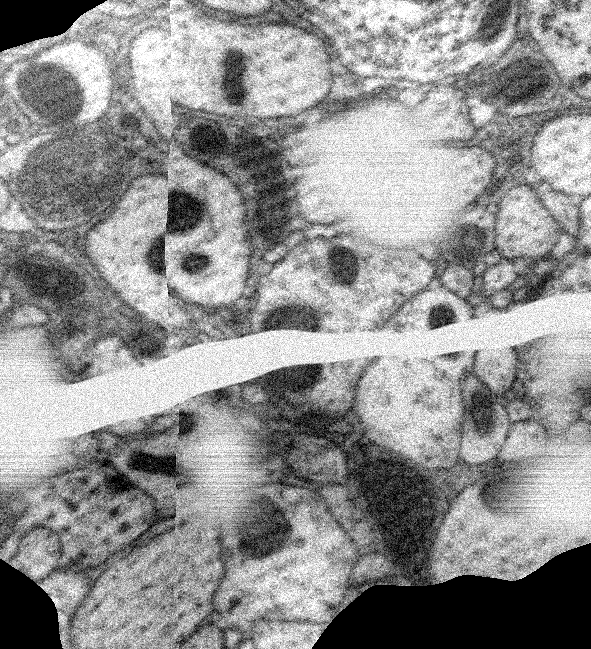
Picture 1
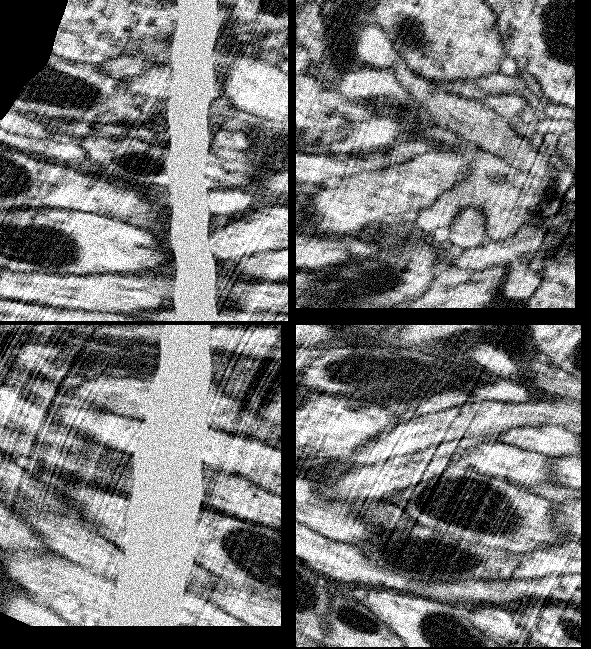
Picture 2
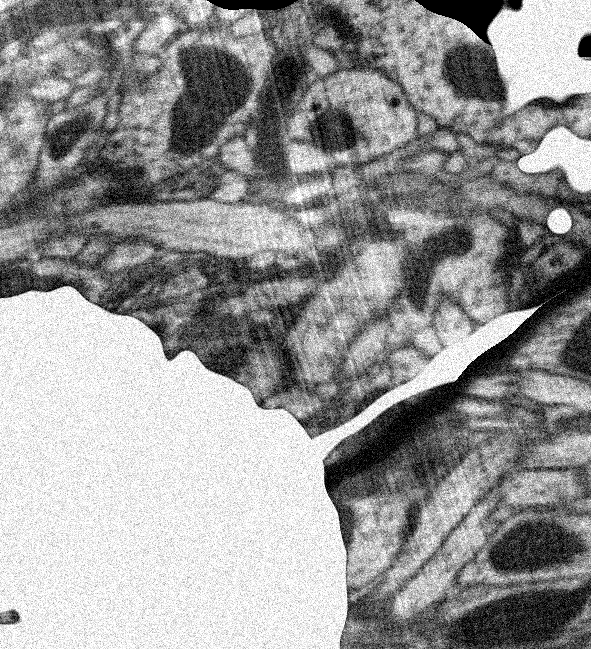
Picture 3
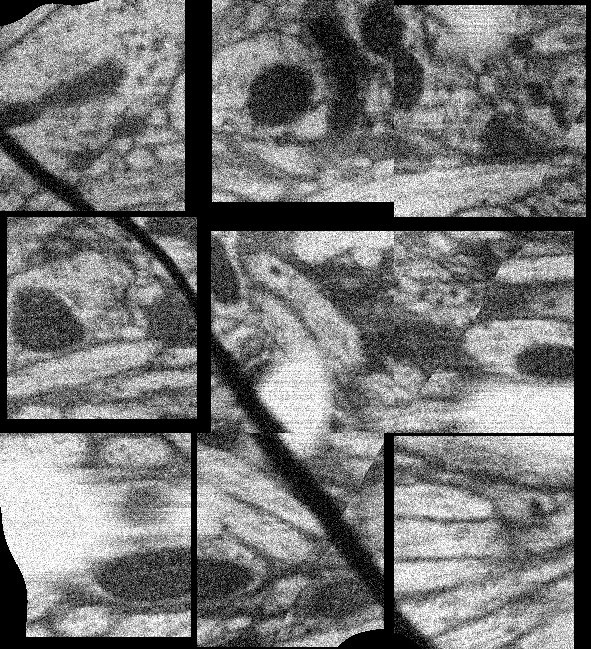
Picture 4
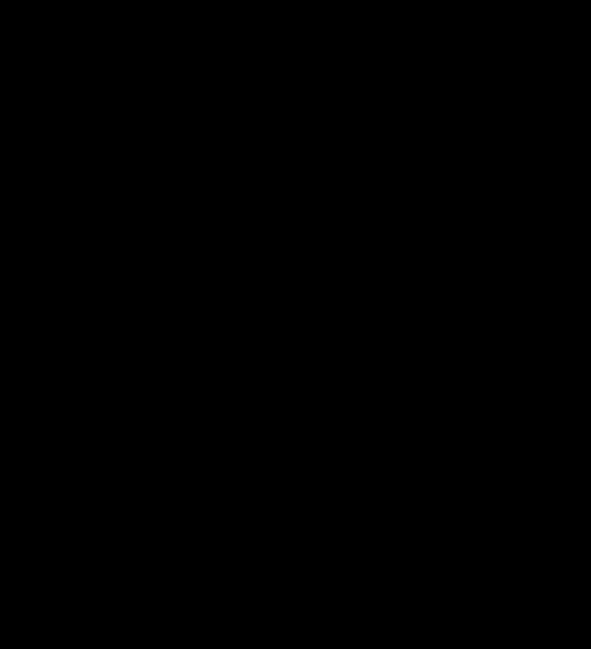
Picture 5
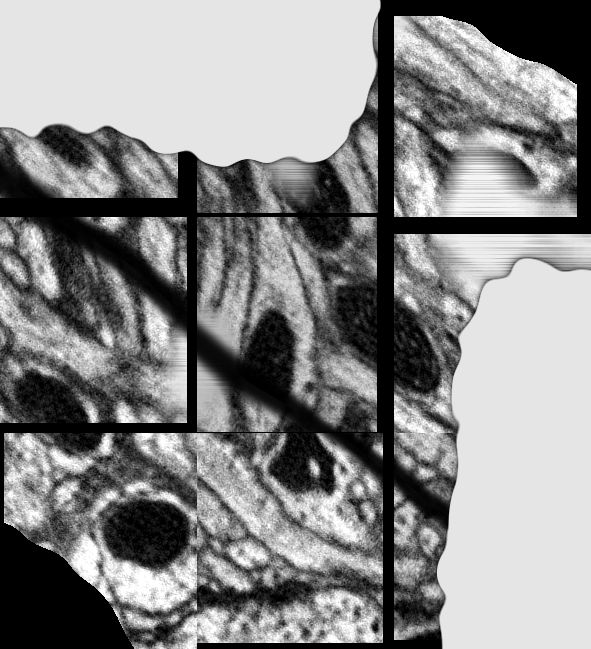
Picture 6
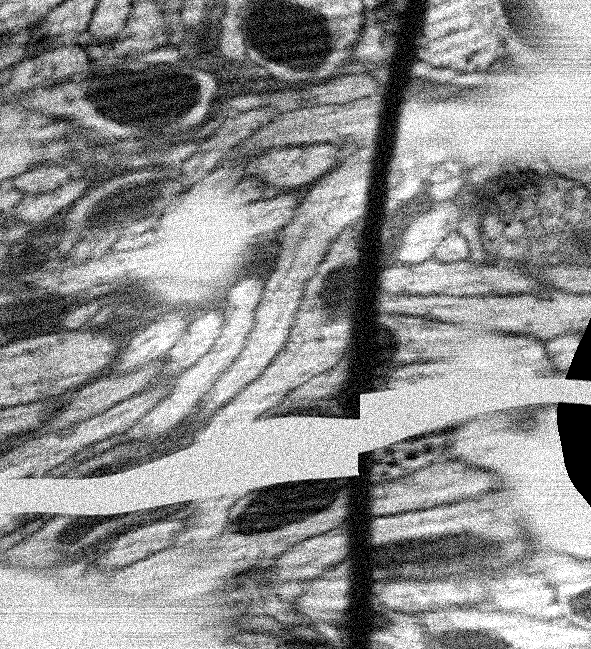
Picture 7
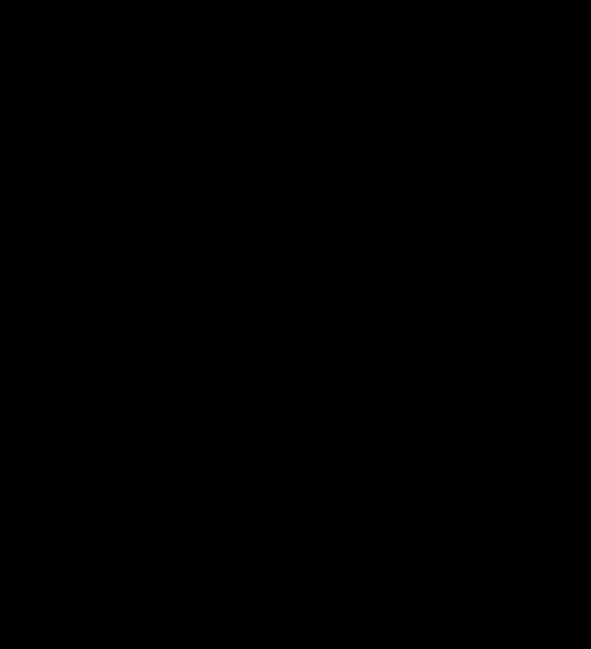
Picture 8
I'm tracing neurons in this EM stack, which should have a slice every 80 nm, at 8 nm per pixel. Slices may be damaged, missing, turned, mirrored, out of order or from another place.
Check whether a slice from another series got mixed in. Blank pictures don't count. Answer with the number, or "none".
1

